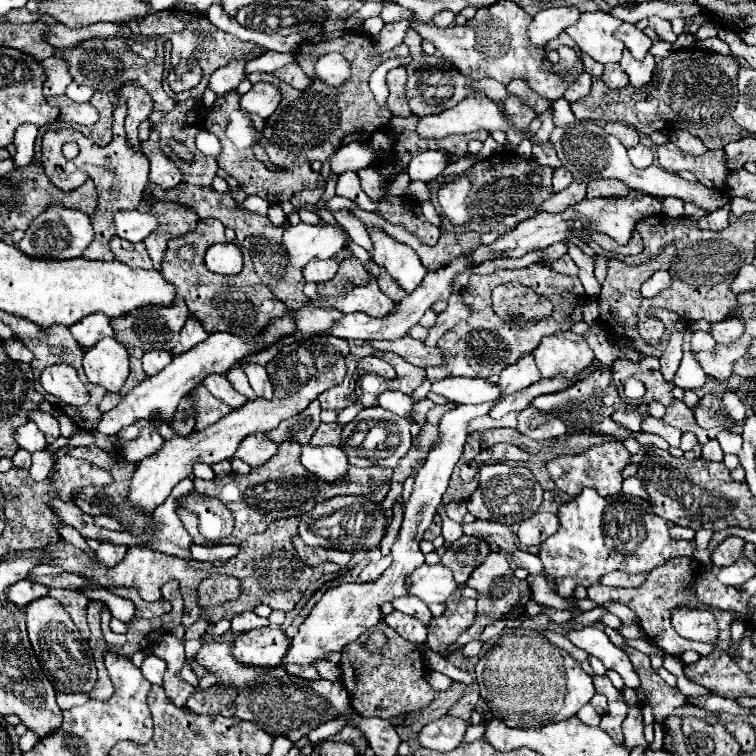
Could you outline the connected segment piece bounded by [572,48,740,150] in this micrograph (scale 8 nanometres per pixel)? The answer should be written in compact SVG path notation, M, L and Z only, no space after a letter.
M678 50L656 66L654 80L660 84L646 84L642 88L610 90L602 78L592 78L592 92L572 104L572 112L578 120L604 120L624 122L634 126L640 134L652 134L656 130L686 130L700 138L710 150L720 148L732 140L740 140L740 126L732 120L736 106L736 78L738 62L730 56L720 56L708 50Z

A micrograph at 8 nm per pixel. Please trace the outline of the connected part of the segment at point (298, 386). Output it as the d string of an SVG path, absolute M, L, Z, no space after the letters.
M326 334L282 348L282 352L266 366L274 386L274 398L272 400L258 398L254 402L248 402L244 408L232 410L230 414L226 414L206 430L194 430L186 438L174 436L172 440L166 440L164 446L156 454L152 454L152 458L144 458L144 462L138 464L130 484L130 494L128 494L130 504L146 512L152 512L170 496L172 488L180 480L192 474L192 466L196 462L212 466L216 462L228 460L232 458L232 454L248 434L274 430L282 420L288 420L306 410L308 404L316 400L324 390L342 384L346 376L346 362L344 362L346 356L348 356L348 342Z

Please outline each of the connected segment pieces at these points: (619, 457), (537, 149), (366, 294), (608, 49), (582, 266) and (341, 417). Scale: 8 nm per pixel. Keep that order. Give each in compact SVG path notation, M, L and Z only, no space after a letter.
M606 442L600 446L590 448L578 456L560 456L546 464L556 488L566 492L568 496L578 496L584 488L594 488L600 496L614 496L622 492L622 470L630 464L630 452L624 448L622 442Z
M550 142L542 144L542 146L534 146L534 156L538 156L538 164L542 166L550 166L550 168L560 168L560 160L556 158L556 150Z
M370 280L368 286L356 286L346 296L334 296L324 300L314 300L314 306L332 306L340 312L366 312L370 316L388 316L396 308L396 302L390 300L382 290L378 288L376 280Z
M596 10L596 12L584 12L578 20L578 24L568 26L566 34L576 42L576 46L592 56L600 64L608 62L620 62L624 44L612 36L612 32L622 24L622 20Z
M564 240L564 242L566 242L568 248L570 248L568 256L570 256L570 258L574 260L574 264L578 266L578 278L580 278L580 282L582 282L586 294L592 296L592 298L598 298L598 294L600 294L600 284L598 284L596 278L594 278L596 256L586 256L578 246L570 244L568 240Z
M354 404L354 406L350 406L350 408L346 408L346 410L342 410L342 412L338 412L338 418L336 418L336 422L338 424L348 424L348 422L352 422L354 420L354 416L360 412L364 407L360 406L360 404Z

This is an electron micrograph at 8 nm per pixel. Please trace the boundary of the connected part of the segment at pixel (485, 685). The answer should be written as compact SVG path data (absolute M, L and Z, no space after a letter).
M500 636L476 664L476 680L488 712L510 728L540 728L566 720L596 694L580 664L542 636Z

